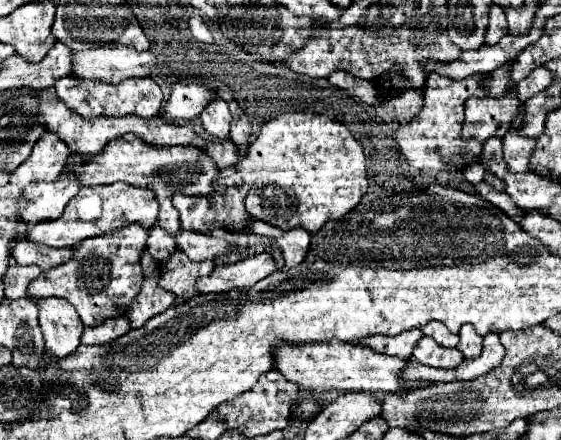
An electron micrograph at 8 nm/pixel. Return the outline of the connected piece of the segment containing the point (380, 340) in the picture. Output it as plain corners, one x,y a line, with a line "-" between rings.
410,329
410,331
402,333
402,337
382,337
382,335
376,335
376,337
360,341
360,343
370,343
366,347
370,347
370,349
374,349
378,353
394,355
394,357
400,357
400,359
408,361
408,359
412,359
412,349
414,349
414,345
420,339
422,339
422,331
420,329

